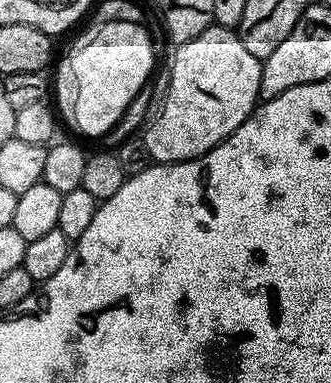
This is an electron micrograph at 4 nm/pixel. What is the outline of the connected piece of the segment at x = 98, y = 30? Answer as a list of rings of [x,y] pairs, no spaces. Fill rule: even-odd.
[[[111,21],[96,24],[92,29],[90,35],[74,41],[73,48],[57,67],[55,107],[64,122],[66,119],[74,123],[83,134],[104,137],[124,117],[132,99],[150,82],[153,43],[140,23]]]

